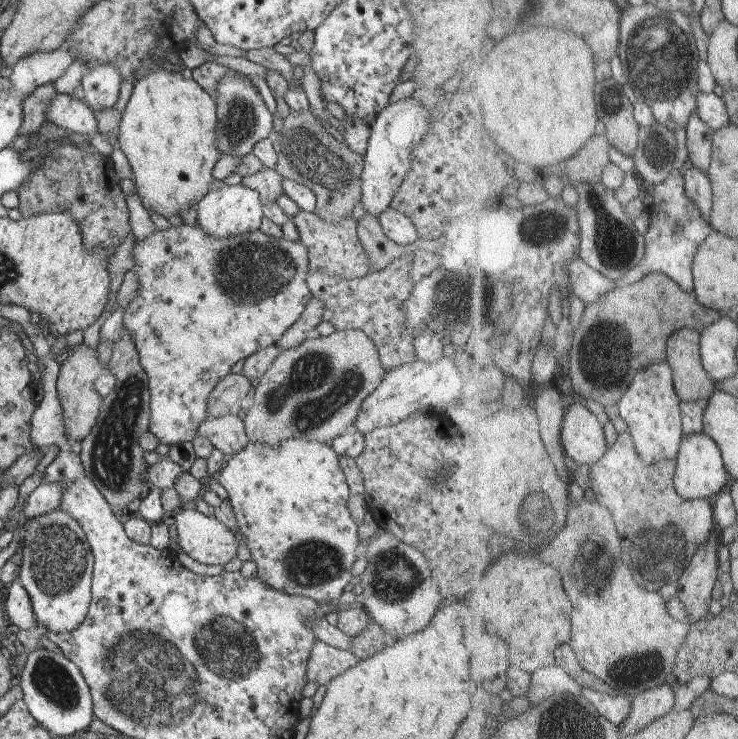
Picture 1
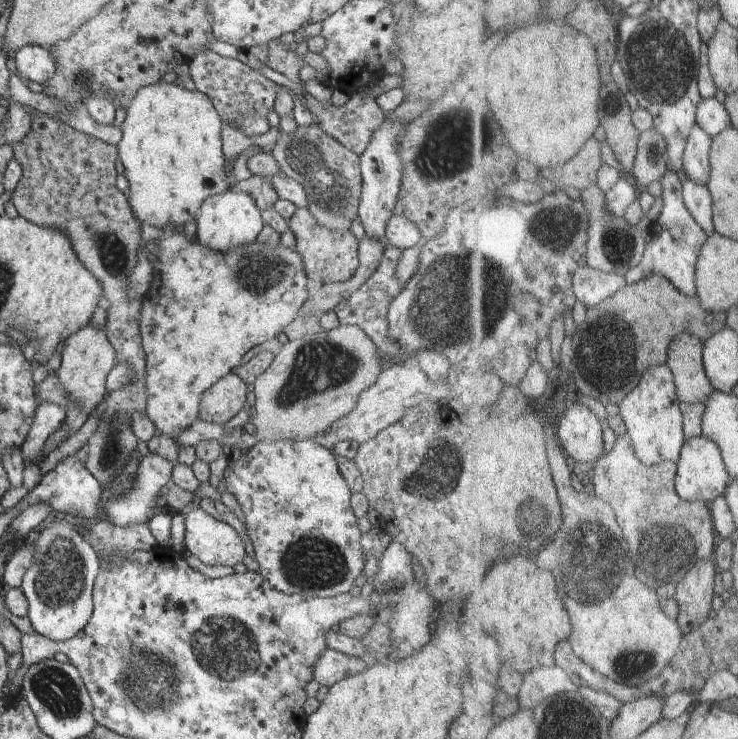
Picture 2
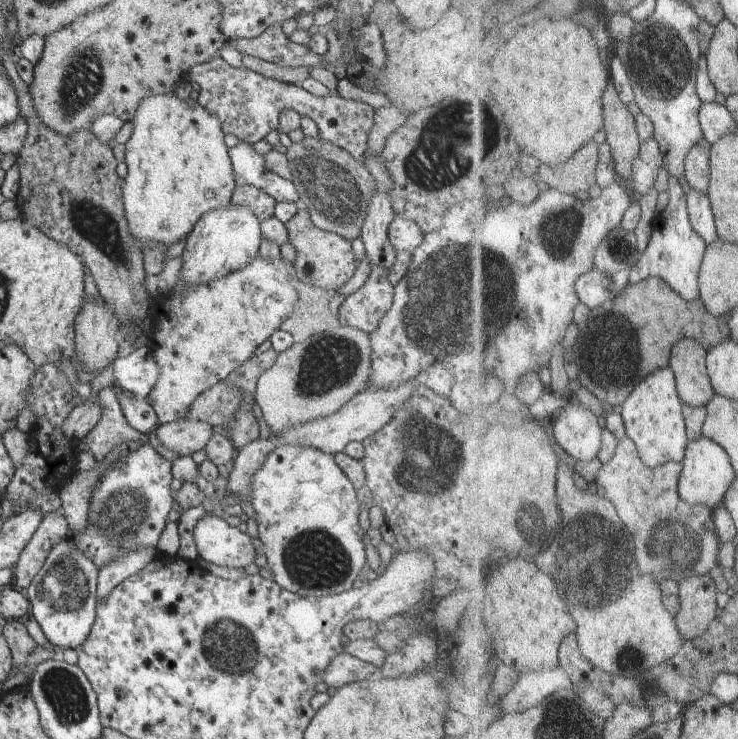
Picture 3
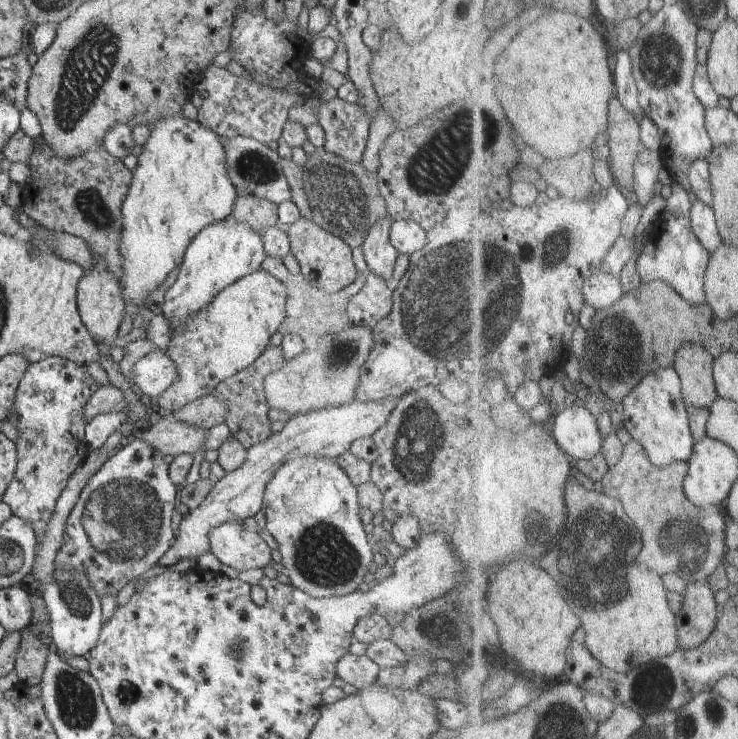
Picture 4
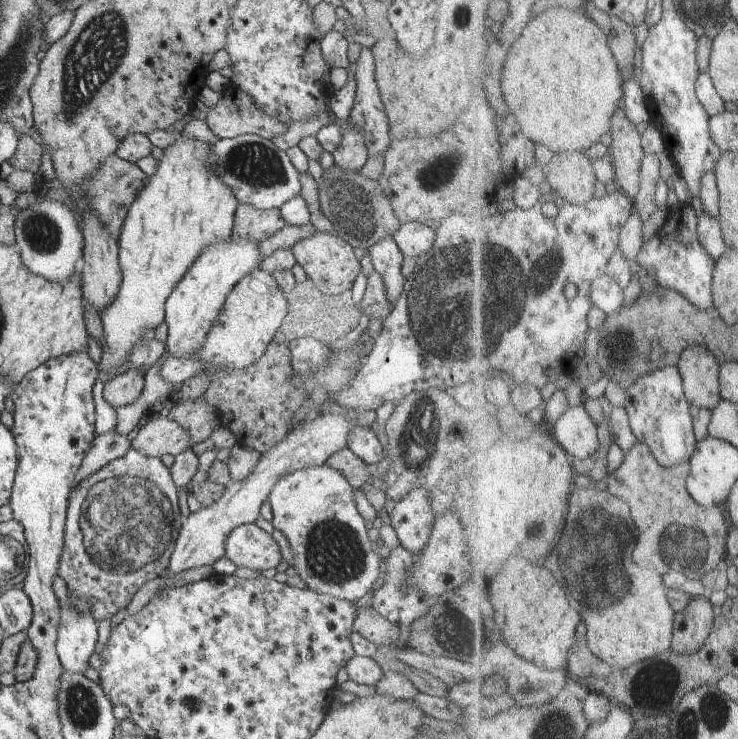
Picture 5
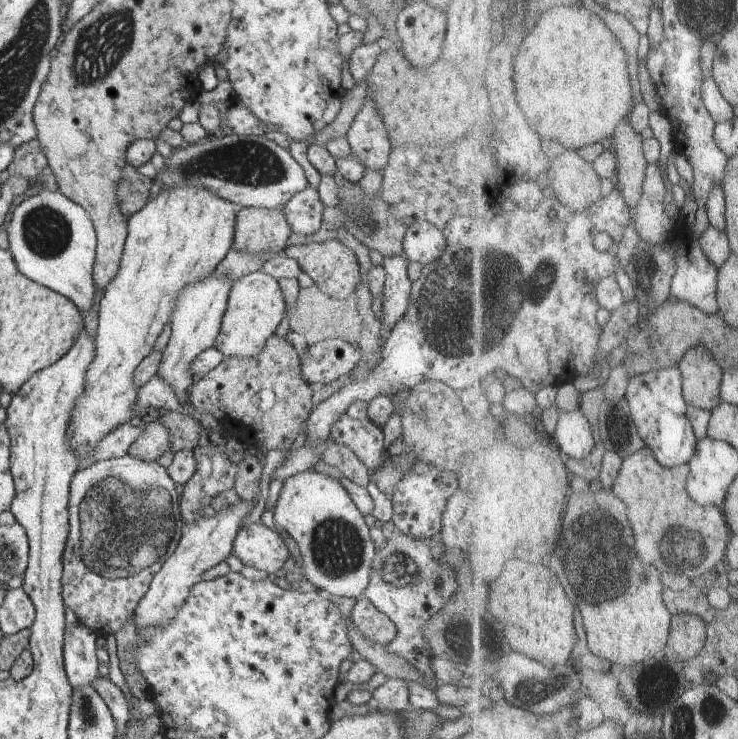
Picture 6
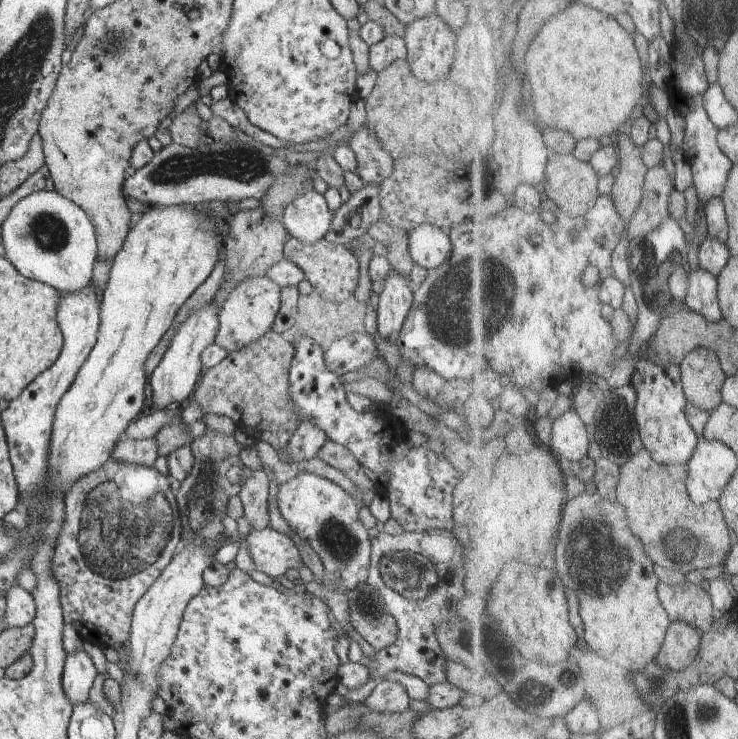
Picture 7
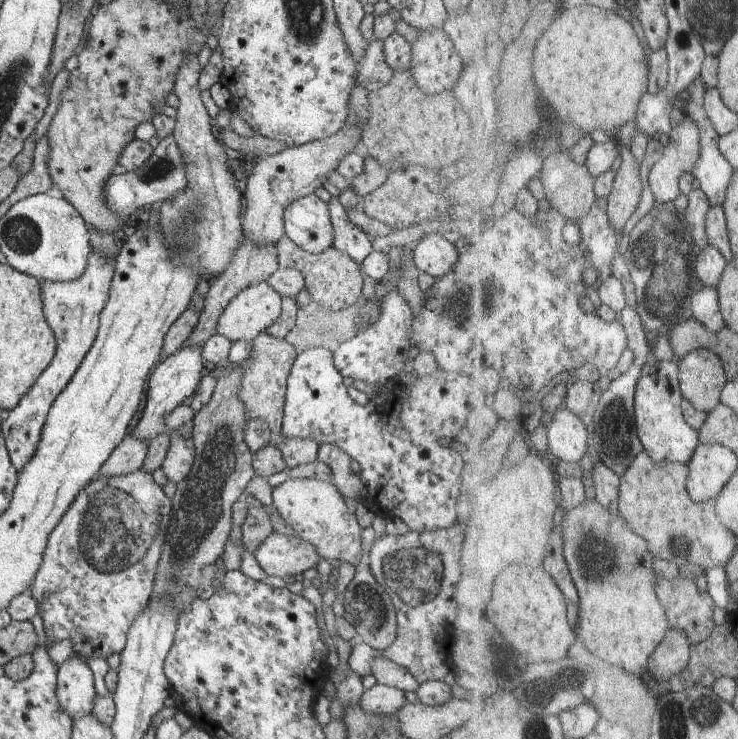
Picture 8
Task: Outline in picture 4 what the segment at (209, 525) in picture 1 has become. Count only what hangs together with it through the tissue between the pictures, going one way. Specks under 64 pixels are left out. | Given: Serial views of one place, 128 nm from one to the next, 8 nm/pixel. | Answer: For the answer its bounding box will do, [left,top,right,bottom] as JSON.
[210,522,272,570]

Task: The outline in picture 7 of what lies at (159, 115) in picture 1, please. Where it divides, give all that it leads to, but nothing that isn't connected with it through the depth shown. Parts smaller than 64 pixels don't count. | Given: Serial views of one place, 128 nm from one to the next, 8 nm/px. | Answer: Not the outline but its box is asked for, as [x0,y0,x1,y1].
[48,205,225,497]

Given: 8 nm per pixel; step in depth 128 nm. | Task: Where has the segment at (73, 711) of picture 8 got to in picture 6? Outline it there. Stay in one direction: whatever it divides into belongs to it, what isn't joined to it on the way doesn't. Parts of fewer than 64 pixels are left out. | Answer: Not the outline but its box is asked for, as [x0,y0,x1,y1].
[64,621,99,688]

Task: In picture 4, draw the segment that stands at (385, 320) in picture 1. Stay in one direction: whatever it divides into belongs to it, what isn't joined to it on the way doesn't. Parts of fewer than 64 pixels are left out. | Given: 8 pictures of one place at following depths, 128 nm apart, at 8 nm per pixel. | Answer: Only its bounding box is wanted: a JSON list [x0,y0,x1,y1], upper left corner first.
[348,272,393,329]

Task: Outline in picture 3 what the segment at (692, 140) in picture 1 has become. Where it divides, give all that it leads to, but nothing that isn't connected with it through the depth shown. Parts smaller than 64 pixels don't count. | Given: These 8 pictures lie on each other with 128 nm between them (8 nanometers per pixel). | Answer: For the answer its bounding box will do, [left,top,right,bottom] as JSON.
[687,140,714,196]

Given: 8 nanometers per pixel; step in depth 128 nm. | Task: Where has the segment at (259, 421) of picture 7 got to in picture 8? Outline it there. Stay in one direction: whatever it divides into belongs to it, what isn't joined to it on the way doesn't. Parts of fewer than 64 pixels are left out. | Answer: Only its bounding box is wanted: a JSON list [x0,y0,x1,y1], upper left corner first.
[234,331,296,441]

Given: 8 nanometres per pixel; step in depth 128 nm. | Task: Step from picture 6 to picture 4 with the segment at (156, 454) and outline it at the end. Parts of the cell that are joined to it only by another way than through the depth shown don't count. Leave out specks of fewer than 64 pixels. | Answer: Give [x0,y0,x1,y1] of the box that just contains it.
[137,415,207,457]

